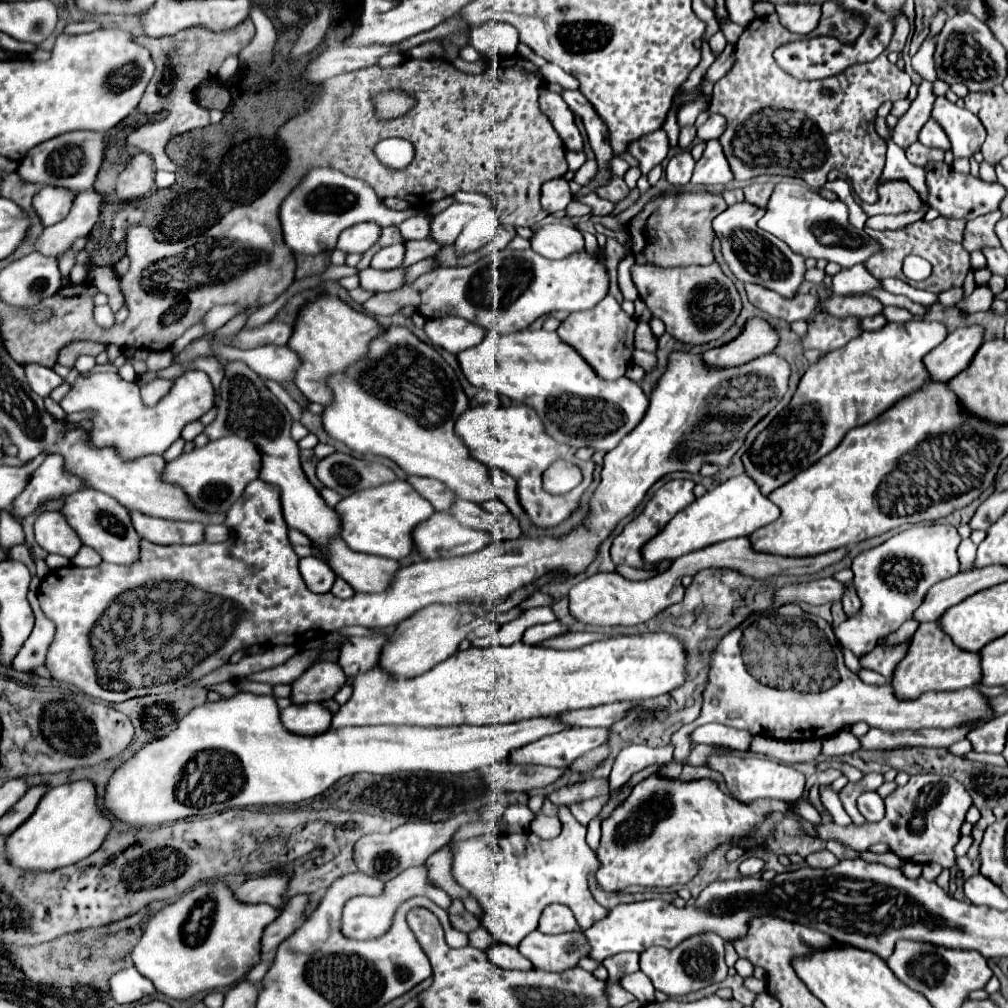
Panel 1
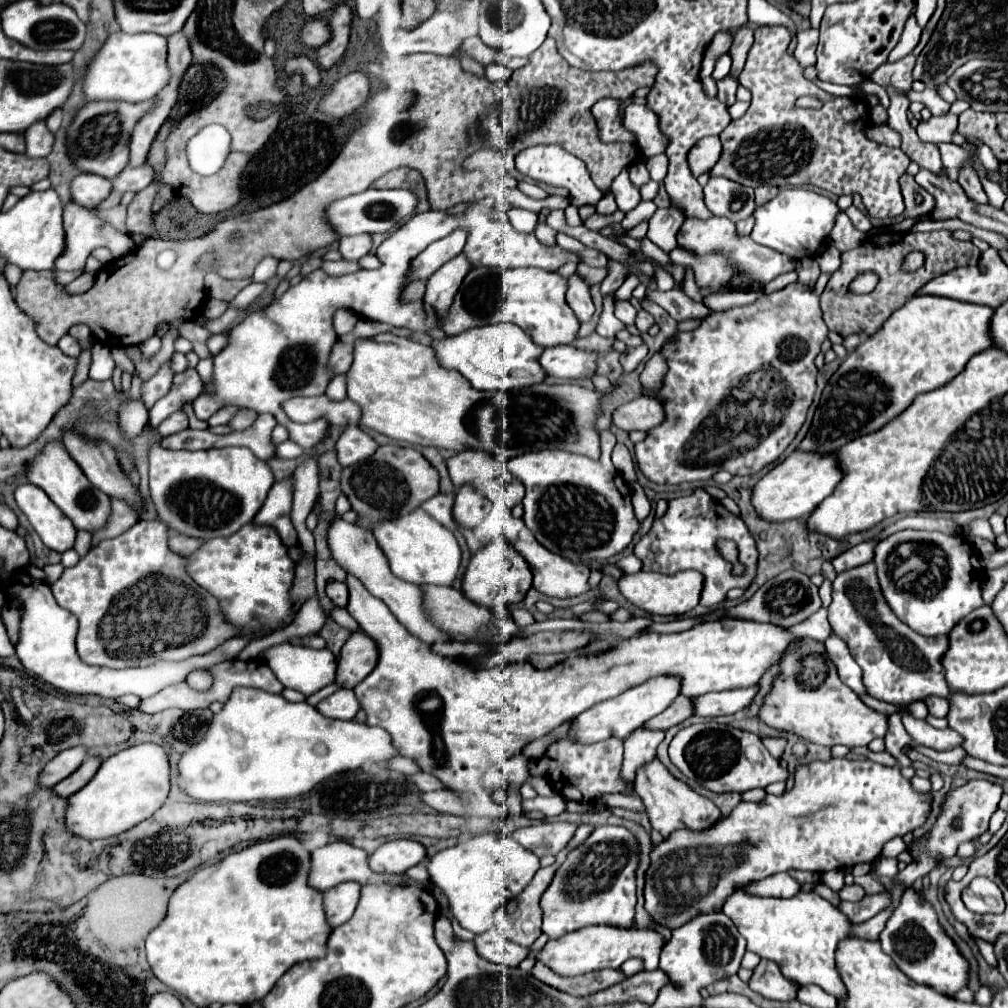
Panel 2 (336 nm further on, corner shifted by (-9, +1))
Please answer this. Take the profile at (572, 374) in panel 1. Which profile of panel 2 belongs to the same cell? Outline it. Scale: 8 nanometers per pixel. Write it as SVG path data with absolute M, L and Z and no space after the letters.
M489 324L479 328L469 328L457 336L447 336L431 342L435 358L447 370L457 370L463 374L475 390L513 390L521 386L533 386L545 380L545 372L537 358L541 348L533 346L529 336L513 324Z

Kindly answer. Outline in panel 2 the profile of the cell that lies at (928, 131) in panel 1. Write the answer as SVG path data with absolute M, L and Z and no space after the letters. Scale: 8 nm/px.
M965 170L965 174L961 174L961 178L959 178L959 184L965 190L967 198L973 200L975 204L989 204L987 194L985 194L985 190L983 190L977 174L973 174L973 170Z

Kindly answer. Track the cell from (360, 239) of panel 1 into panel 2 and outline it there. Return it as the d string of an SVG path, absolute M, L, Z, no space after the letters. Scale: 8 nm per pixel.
M369 234L343 236L339 240L339 252L345 260L359 260L371 252L371 236Z

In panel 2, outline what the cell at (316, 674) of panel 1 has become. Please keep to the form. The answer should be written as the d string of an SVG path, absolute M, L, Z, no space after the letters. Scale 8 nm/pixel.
M357 630L343 646L337 662L337 684L343 688L355 688L379 662L379 648L369 634Z

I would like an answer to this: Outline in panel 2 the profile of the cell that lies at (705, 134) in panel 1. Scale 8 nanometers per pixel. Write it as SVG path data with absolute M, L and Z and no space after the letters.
M709 136L709 138L703 138L701 142L697 142L697 146L693 146L687 156L693 176L699 178L701 174L709 172L713 168L713 164L717 164L719 154L721 154L719 136Z

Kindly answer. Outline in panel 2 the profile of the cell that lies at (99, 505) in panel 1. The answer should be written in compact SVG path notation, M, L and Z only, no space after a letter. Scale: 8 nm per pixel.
M59 440L49 442L41 454L33 458L33 462L27 464L27 480L47 492L47 496L61 508L61 512L73 522L77 530L93 532L99 526L105 526L107 512L109 512L109 496L101 494L83 474L83 470L77 466L77 462L69 456L65 446Z

